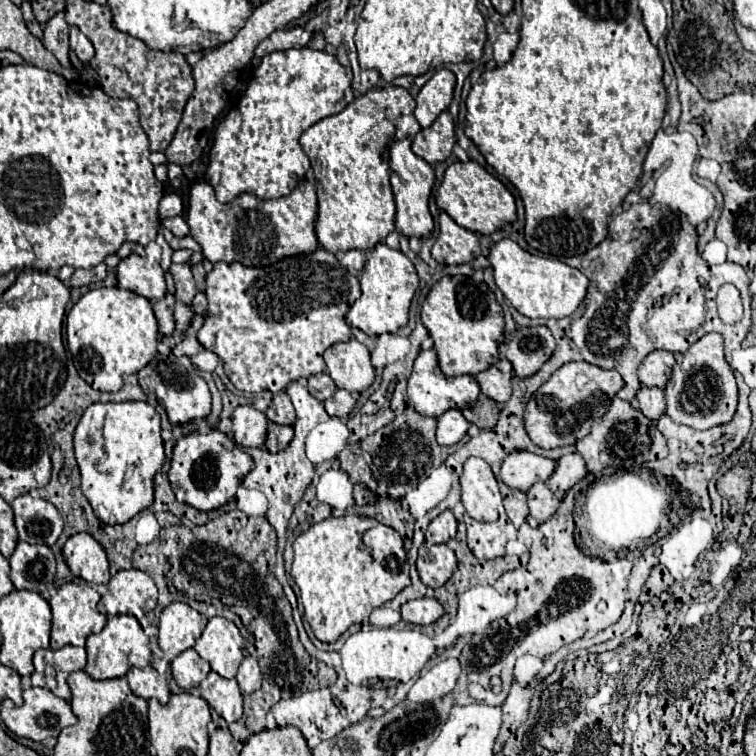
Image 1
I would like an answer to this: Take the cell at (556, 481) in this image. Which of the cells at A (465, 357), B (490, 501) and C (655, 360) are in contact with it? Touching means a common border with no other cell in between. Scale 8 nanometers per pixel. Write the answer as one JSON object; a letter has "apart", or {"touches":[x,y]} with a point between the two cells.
{"A":"apart","B":"apart","C":"apart"}

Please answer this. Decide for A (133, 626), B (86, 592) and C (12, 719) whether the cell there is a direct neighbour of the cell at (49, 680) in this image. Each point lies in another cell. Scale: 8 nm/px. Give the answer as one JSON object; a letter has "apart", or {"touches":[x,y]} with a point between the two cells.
{"A":{"touches":[86,658]},"B":{"touches":[67,645]},"C":{"touches":[52,692]}}

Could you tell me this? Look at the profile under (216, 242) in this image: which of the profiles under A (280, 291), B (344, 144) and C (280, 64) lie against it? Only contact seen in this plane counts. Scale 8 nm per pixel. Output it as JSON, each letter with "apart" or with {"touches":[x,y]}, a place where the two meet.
{"A":{"touches":[267,265]},"B":{"touches":[317,211]},"C":{"touches":[250,193]}}

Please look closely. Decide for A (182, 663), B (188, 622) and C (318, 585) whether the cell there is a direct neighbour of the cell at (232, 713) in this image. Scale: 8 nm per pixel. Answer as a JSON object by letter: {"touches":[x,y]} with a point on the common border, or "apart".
{"A":{"touches":[203,679]},"B":"apart","C":"apart"}

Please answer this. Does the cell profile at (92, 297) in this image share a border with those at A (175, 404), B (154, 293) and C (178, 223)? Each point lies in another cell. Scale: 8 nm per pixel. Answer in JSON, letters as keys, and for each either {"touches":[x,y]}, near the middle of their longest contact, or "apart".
{"A":{"touches":[146,364]},"B":{"touches":[134,292]},"C":"apart"}

